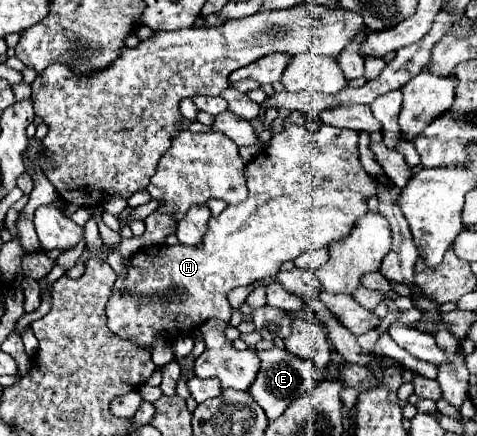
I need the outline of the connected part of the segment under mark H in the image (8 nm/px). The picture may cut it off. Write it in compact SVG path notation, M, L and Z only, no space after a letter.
M285 121L285 131L275 135L271 139L271 147L265 149L265 155L259 155L255 157L251 163L247 163L245 167L245 181L247 181L247 189L249 189L249 195L243 203L237 203L237 205L227 205L217 217L211 217L209 219L209 225L207 225L207 231L205 231L205 237L201 239L201 245L199 247L187 247L187 245L151 245L143 251L137 251L133 253L129 259L123 261L125 265L125 277L119 277L113 285L113 293L107 301L107 327L111 329L111 333L115 333L117 337L121 339L129 339L133 341L135 345L139 347L149 347L153 349L157 337L161 339L167 339L167 341L175 341L187 333L193 333L199 325L203 325L205 321L217 317L225 323L229 323L231 319L231 307L229 307L229 301L227 301L227 293L231 289L235 289L237 285L251 285L255 281L263 281L263 279L269 279L269 277L275 277L279 273L279 267L281 263L285 261L293 261L297 259L301 253L309 251L309 249L321 249L321 247L327 247L331 243L331 239L341 239L341 237L347 237L349 231L353 229L355 221L359 217L365 215L367 211L367 203L365 199L369 195L375 195L375 183L373 183L373 177L369 173L365 173L365 169L361 167L359 163L359 151L357 151L357 135L353 131L345 131L345 129L337 129L337 127L329 127L329 125L321 125L319 131L311 133L307 131L305 127L299 127L299 125L291 125Z

